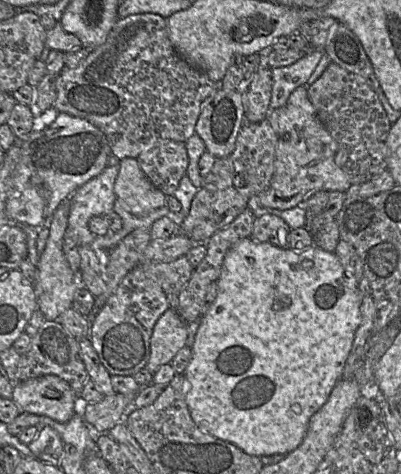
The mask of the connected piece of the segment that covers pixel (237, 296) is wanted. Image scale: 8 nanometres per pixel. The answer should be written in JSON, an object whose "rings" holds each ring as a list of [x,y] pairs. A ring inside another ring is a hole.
{"rings":[[[250,238],[237,242],[226,254],[218,280],[218,294],[201,323],[191,347],[192,357],[184,375],[189,382],[186,403],[195,424],[204,432],[230,442],[251,456],[289,454],[304,440],[311,417],[327,402],[333,388],[342,378],[345,363],[352,349],[356,330],[361,323],[362,295],[355,283],[349,282],[344,269],[335,255],[313,245],[304,250],[278,248],[261,244]]]}

